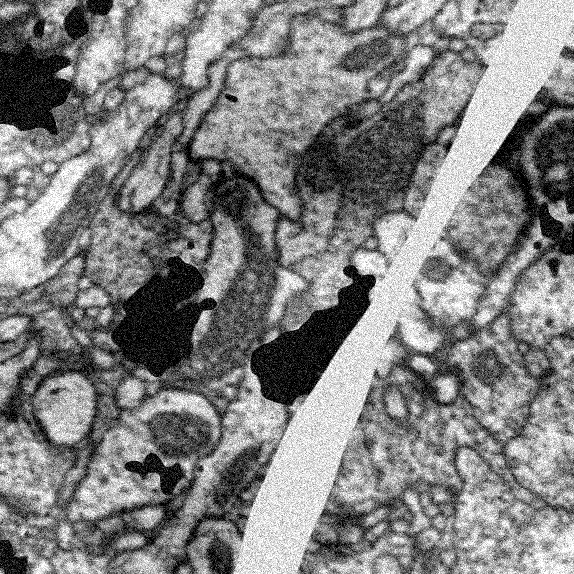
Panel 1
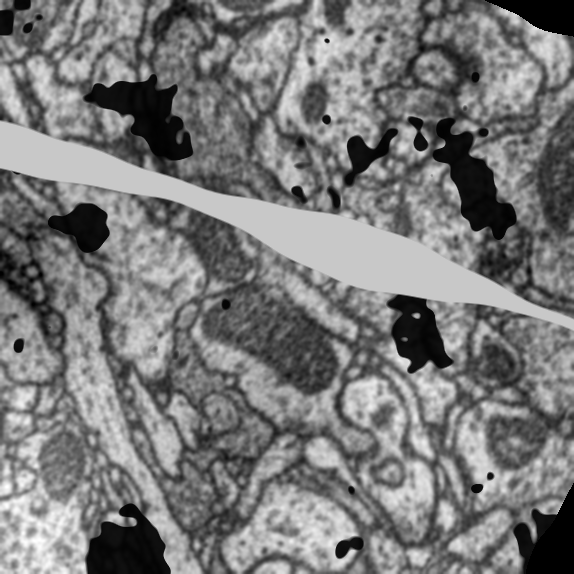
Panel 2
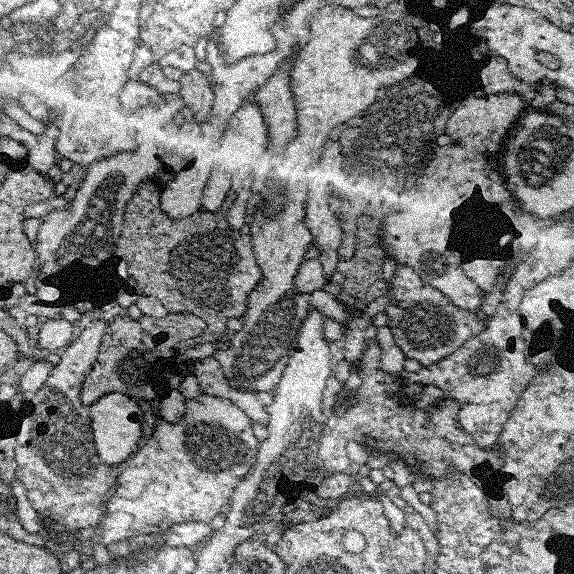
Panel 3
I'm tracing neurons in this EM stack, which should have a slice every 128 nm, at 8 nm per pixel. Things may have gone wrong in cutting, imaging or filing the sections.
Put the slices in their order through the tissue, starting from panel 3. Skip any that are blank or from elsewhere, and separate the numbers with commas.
3, 1, 2

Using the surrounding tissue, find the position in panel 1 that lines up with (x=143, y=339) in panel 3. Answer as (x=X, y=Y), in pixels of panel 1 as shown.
(x=102, y=330)

